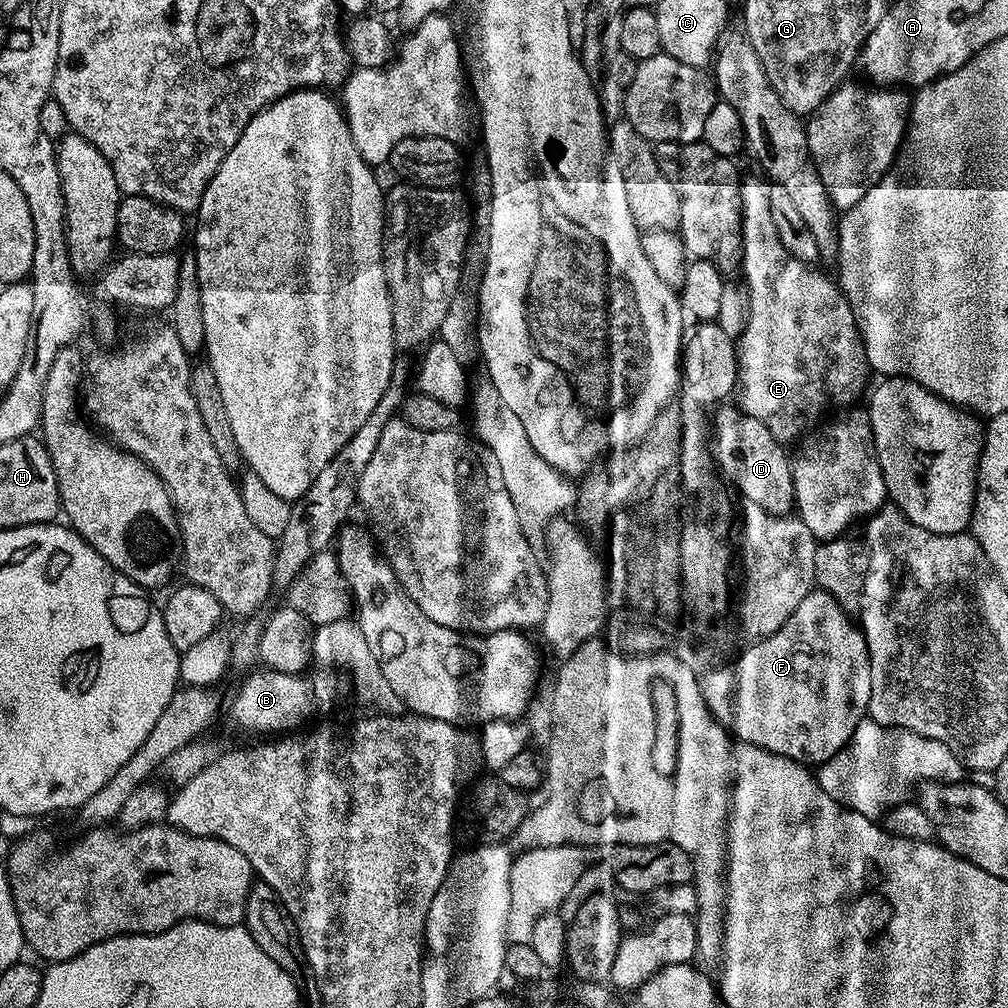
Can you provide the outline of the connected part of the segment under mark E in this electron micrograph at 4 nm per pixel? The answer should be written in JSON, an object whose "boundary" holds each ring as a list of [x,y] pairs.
{"boundary":[[[745,175],[740,182],[744,242],[742,280],[748,289],[749,314],[745,330],[738,337],[736,357],[740,369],[734,400],[743,412],[758,418],[758,422],[762,422],[770,434],[774,434],[777,442],[788,446],[791,440],[799,441],[827,408],[840,410],[855,405],[859,401],[856,399],[860,395],[863,397],[869,387],[870,369],[856,319],[850,310],[850,302],[839,283],[833,277],[831,280],[823,276],[819,267],[794,258],[794,254],[782,246],[782,238],[778,238],[778,230],[770,215],[768,184],[757,176]]]}

